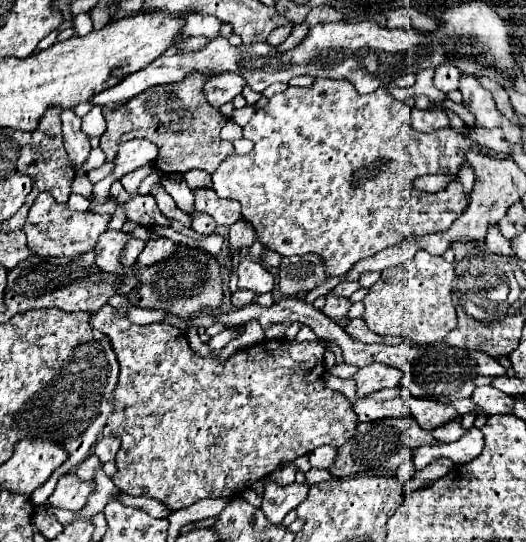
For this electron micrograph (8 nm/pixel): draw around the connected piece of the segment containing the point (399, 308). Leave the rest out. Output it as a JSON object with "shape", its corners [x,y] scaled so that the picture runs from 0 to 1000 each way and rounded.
{"shape":[[[795,463],[779,482],[726,500],[715,526],[692,548],[692,581],[700,607],[719,618],[764,618],[791,633],[840,629],[867,603],[867,574],[859,563],[863,489],[840,474]]]}

